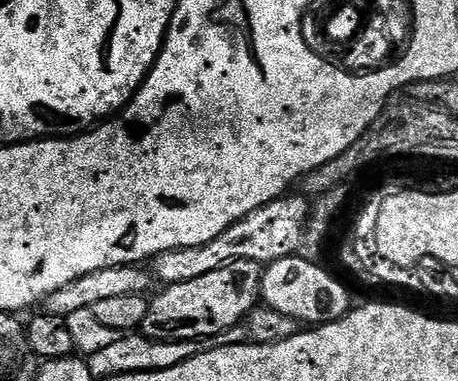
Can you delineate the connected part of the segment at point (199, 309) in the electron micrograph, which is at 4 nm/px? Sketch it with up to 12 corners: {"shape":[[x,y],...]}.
{"shape":[[254,260],[164,286],[139,333],[194,341],[239,326],[261,301]]}

